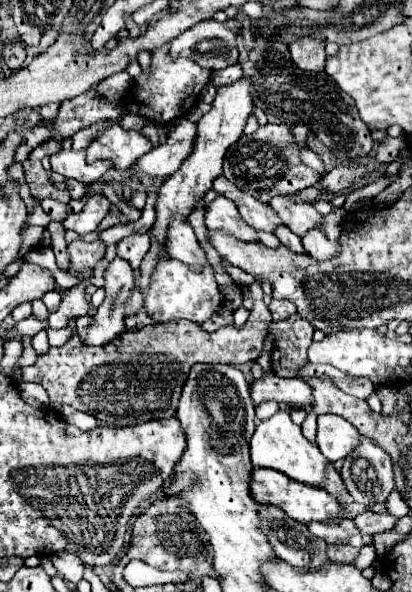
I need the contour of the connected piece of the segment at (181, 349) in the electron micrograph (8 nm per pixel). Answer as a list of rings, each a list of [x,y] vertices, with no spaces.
[[[254,281],[250,285],[250,293],[254,297],[254,309],[248,317],[248,323],[242,329],[220,327],[214,333],[206,333],[200,329],[200,325],[192,321],[170,321],[162,325],[148,325],[140,331],[126,331],[124,335],[118,335],[118,339],[102,347],[88,347],[78,339],[78,335],[74,335],[64,347],[52,347],[46,355],[40,355],[36,365],[24,367],[22,379],[42,385],[48,391],[48,395],[54,395],[54,403],[70,405],[78,411],[90,413],[98,421],[112,427],[140,425],[152,419],[170,419],[176,415],[176,407],[178,407],[182,387],[186,383],[186,375],[194,363],[206,361],[206,363],[242,365],[242,363],[256,361],[258,355],[262,353],[264,339],[268,335],[268,325],[272,323],[272,315],[262,301],[260,281]]]

